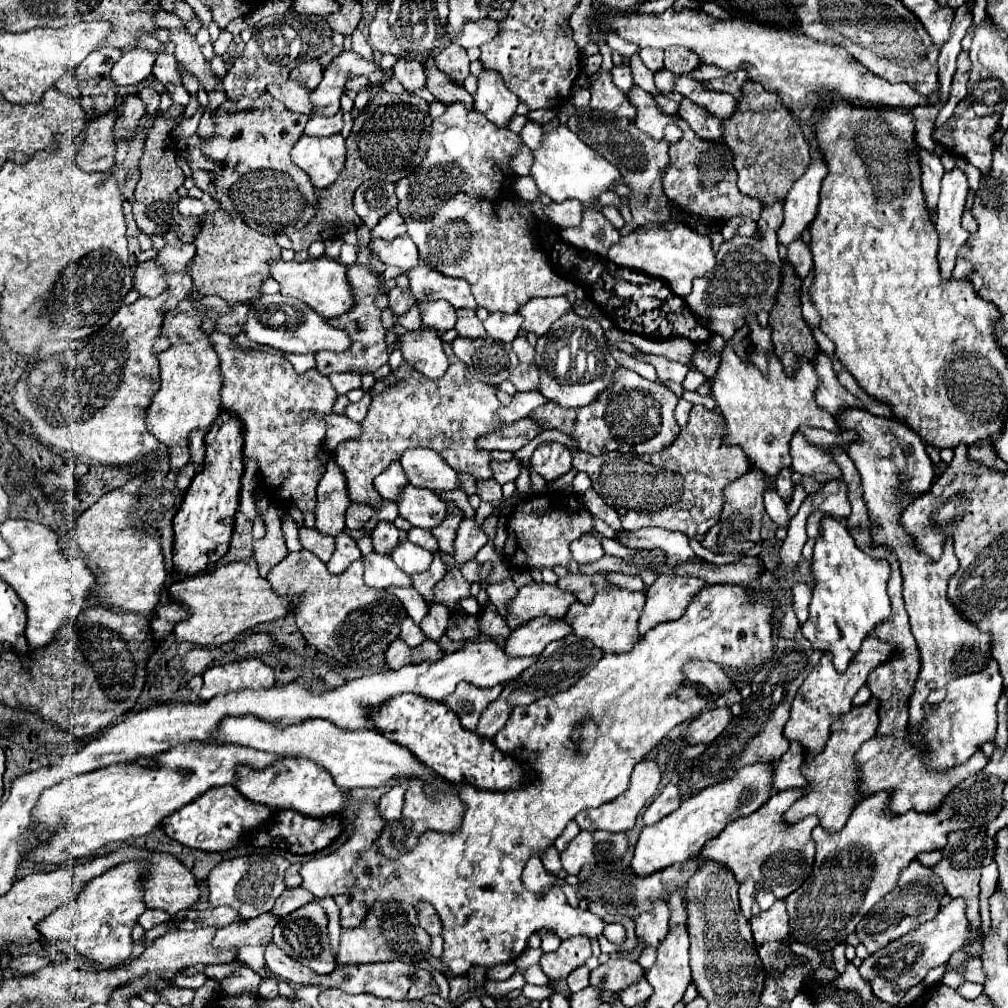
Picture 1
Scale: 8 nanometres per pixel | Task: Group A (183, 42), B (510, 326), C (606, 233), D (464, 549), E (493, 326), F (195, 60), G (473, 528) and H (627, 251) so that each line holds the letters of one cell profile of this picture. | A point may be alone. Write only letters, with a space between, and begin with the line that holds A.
A F
B E
C
D G
H

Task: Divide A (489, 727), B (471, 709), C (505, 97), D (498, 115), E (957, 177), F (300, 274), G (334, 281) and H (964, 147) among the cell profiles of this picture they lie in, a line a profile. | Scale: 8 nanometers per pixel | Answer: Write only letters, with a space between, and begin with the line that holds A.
A
B
C D
E
F G
H

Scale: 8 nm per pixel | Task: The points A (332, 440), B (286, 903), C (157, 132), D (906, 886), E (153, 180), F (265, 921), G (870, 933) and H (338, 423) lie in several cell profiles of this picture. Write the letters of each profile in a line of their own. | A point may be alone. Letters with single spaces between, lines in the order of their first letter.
A H
B
C E
D G
F

